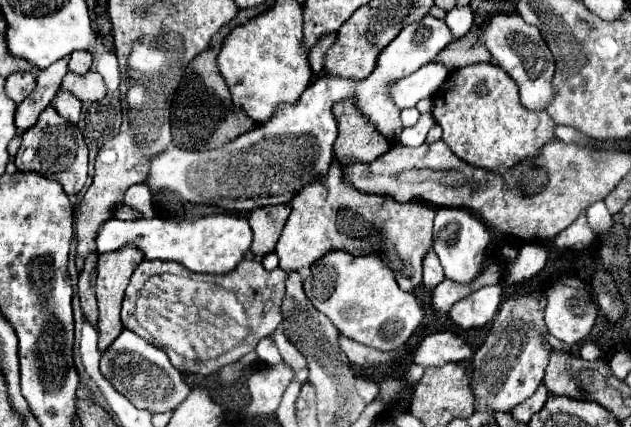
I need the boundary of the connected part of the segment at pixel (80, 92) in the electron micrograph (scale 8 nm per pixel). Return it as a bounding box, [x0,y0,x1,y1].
[60,72,106,102]

